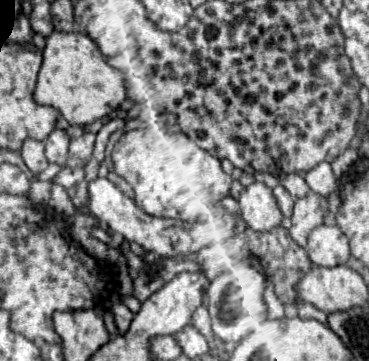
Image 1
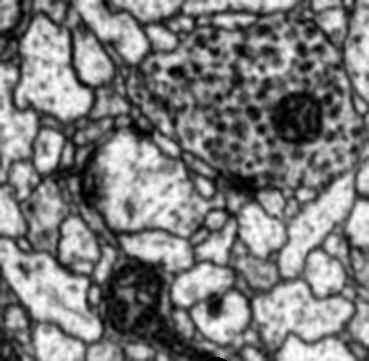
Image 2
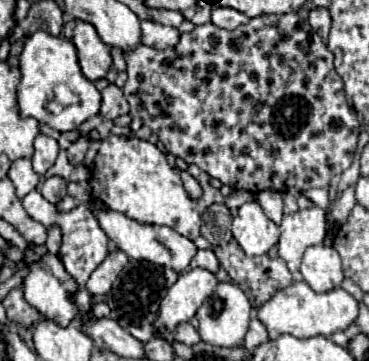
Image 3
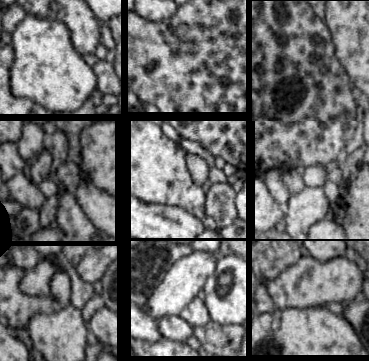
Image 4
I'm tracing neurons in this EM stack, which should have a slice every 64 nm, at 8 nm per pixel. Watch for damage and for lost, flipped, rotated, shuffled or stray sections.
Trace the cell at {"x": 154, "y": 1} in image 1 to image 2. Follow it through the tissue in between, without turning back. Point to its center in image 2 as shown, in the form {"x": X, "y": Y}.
{"x": 162, "y": 39}

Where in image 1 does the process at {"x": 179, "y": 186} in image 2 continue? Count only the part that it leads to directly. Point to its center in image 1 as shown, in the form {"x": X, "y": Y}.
{"x": 173, "y": 179}

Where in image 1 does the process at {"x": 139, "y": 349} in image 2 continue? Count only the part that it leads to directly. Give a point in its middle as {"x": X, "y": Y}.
{"x": 192, "y": 344}

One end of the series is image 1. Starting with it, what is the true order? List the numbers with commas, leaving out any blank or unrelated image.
1, 4, 3, 2

